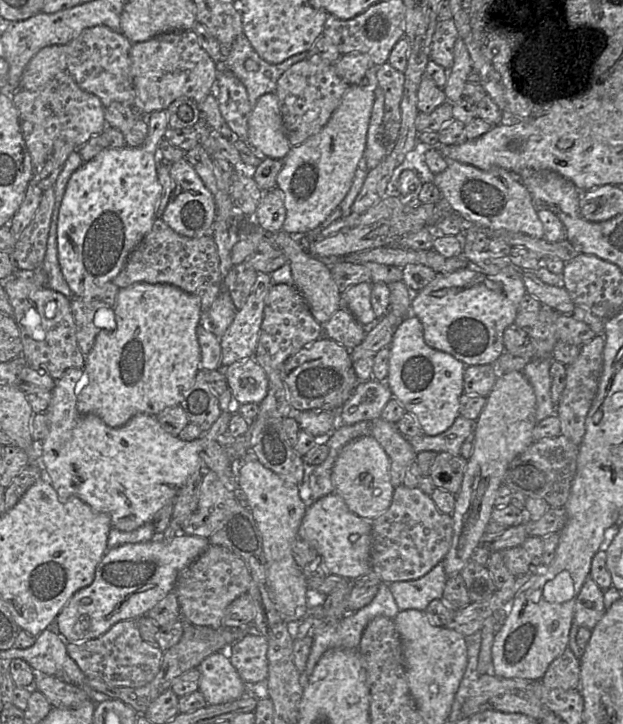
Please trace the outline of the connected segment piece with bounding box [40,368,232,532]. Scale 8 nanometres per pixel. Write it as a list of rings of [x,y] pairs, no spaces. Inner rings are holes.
[[[69,368],[56,380],[50,405],[45,413],[49,418],[49,433],[41,441],[40,466],[52,480],[52,486],[61,501],[77,497],[95,512],[110,516],[112,528],[130,532],[152,522],[156,513],[169,501],[176,498],[187,479],[197,470],[205,470],[200,458],[201,450],[213,440],[228,432],[232,417],[230,412],[222,412],[208,432],[201,437],[184,441],[166,432],[156,419],[156,415],[138,413],[119,428],[107,426],[94,414],[81,414],[77,410],[77,391],[84,369]]]

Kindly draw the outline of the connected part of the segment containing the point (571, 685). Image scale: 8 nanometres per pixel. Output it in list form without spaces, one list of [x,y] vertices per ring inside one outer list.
[[[567,647],[547,668],[541,682],[550,689],[577,689],[580,681],[579,660]]]

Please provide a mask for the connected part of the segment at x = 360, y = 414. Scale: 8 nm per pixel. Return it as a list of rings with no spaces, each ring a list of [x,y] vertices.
[[[375,379],[359,381],[350,398],[337,412],[337,425],[352,425],[380,417],[392,397],[386,382]]]

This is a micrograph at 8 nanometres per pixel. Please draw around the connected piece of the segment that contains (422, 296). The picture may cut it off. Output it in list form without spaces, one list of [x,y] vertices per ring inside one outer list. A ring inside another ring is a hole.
[[[469,265],[451,273],[437,273],[426,287],[414,292],[411,311],[423,325],[428,346],[451,354],[466,366],[494,364],[505,351],[504,330],[514,323],[526,293],[520,277],[486,274]]]

